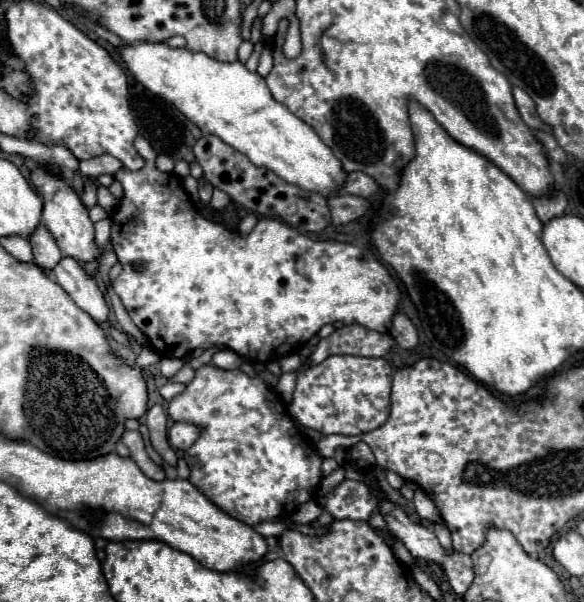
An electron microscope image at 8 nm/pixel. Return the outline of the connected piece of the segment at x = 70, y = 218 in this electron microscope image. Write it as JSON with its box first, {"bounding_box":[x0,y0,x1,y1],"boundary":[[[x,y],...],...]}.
{"bounding_box":[31,169,103,277],"boundary":[[[35,169],[31,173],[31,181],[33,185],[39,189],[39,193],[45,199],[45,209],[43,209],[43,225],[49,229],[49,233],[55,237],[63,257],[71,257],[77,259],[79,263],[83,263],[83,269],[95,277],[99,273],[101,267],[101,257],[103,251],[97,247],[95,243],[95,229],[93,223],[89,219],[87,209],[83,207],[83,203],[79,201],[77,193],[65,185],[65,181],[61,177],[55,177],[51,173],[47,173],[45,169]]]}

